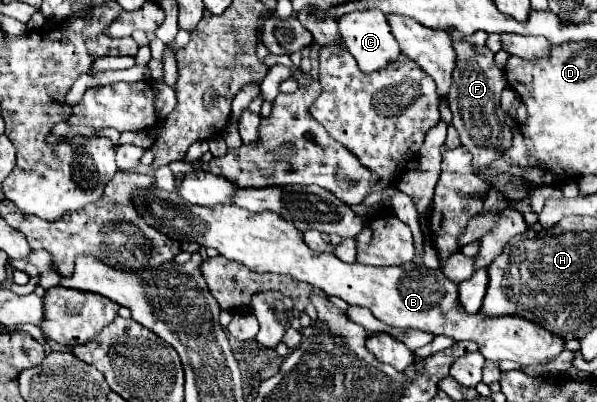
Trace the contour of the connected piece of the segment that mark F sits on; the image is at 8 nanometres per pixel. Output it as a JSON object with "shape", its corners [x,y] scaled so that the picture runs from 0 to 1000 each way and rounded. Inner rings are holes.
{"shape":[[[777,100],[760,104],[767,134],[760,174],[760,214],[754,224],[754,274],[760,284],[757,308],[767,323],[774,363],[791,383],[794,418],[819,413],[827,391],[858,363],[858,318],[848,308],[848,289],[838,269],[838,229],[851,209],[844,179],[827,159],[827,134],[814,114],[791,114]]]}

